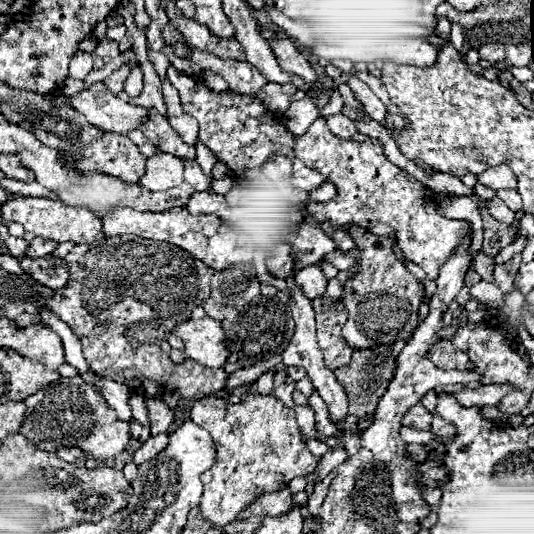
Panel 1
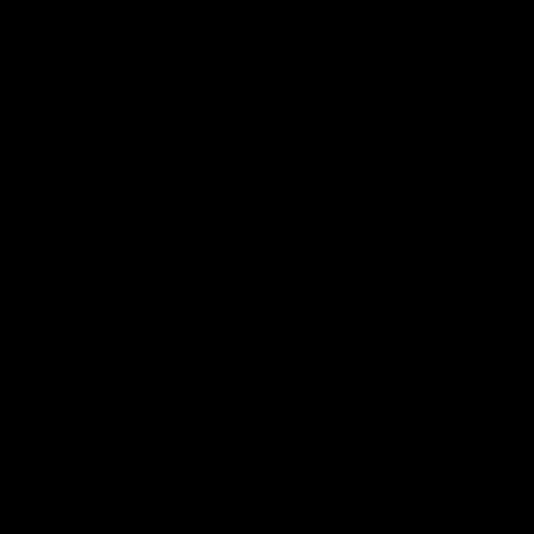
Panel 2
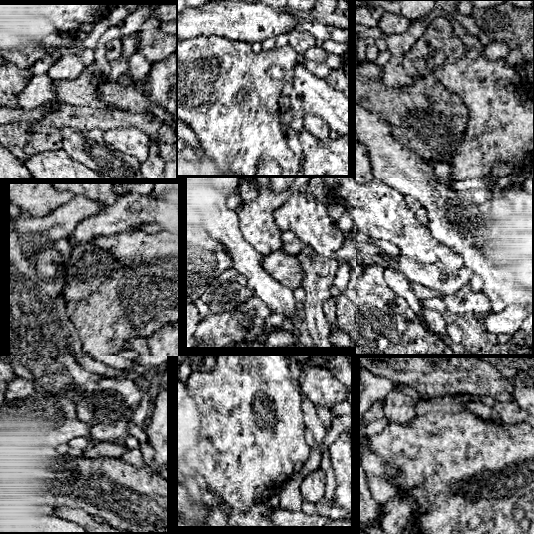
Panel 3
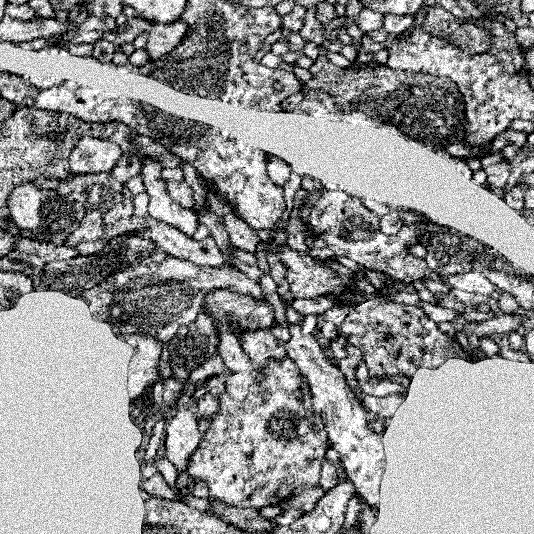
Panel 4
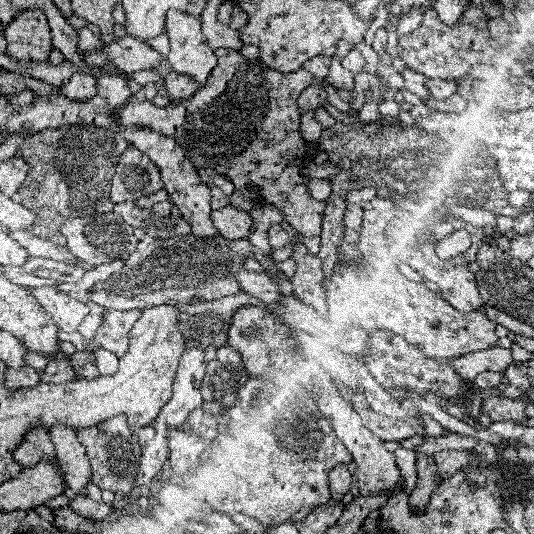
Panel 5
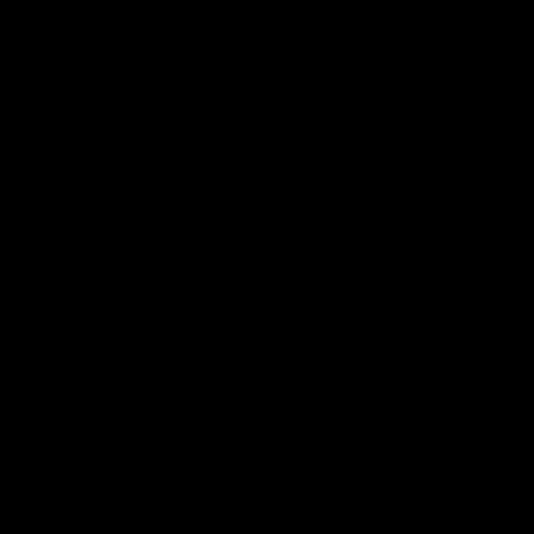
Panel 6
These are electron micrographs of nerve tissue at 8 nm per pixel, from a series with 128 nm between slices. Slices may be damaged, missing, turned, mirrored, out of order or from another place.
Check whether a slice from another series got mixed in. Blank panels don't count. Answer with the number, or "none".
none

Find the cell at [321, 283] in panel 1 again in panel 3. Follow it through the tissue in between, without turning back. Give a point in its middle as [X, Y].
[287, 269]

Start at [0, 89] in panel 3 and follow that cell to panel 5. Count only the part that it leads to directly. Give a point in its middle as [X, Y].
[6, 178]

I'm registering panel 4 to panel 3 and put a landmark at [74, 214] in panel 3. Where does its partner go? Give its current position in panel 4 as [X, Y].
[28, 240]

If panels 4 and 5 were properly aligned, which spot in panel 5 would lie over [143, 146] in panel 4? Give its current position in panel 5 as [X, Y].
[182, 169]

